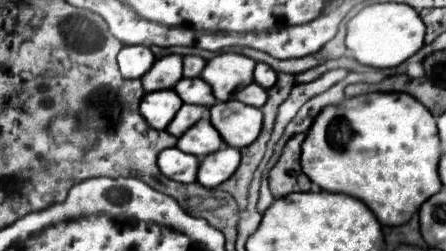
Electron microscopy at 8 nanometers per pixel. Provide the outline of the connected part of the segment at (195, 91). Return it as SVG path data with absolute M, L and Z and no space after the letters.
M182 78L176 88L178 96L186 104L200 104L200 106L212 106L216 102L212 88L202 78Z

